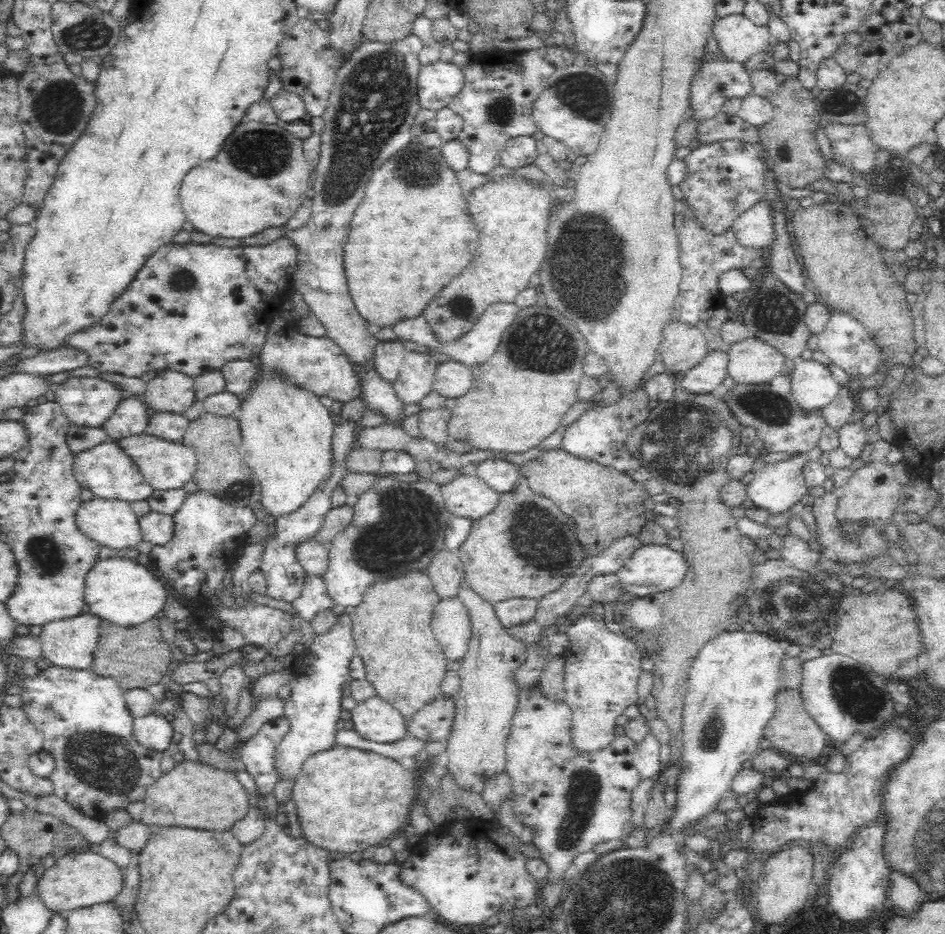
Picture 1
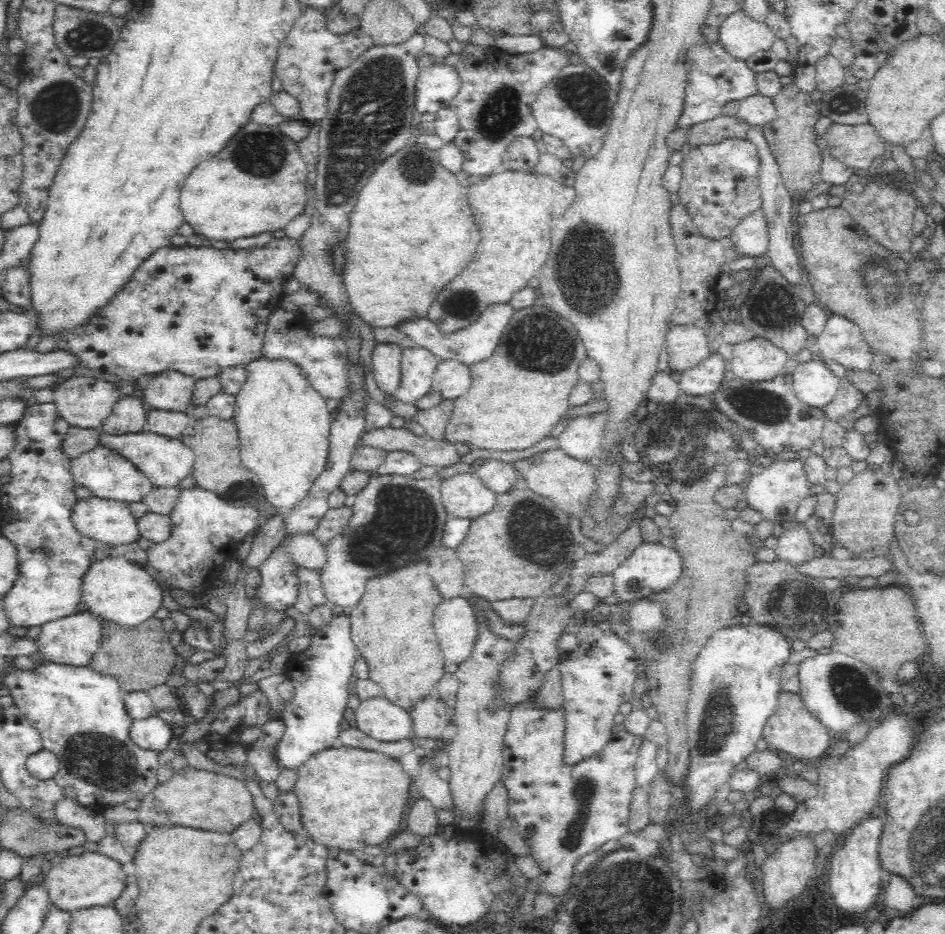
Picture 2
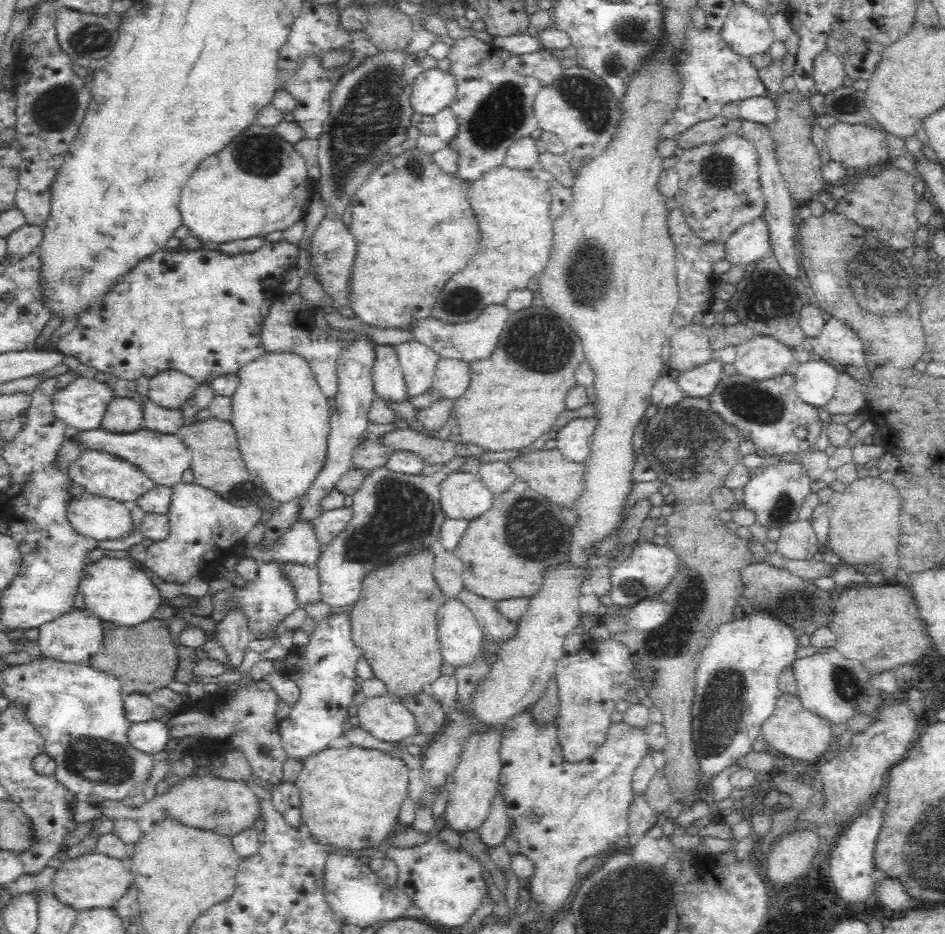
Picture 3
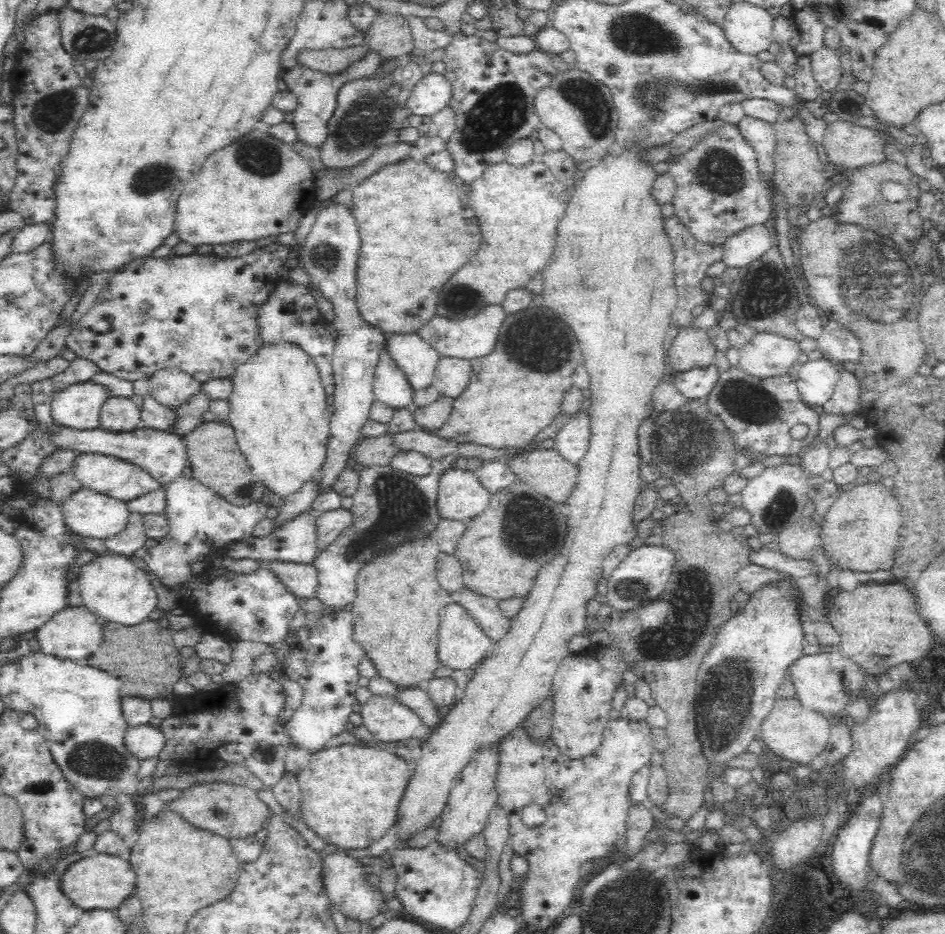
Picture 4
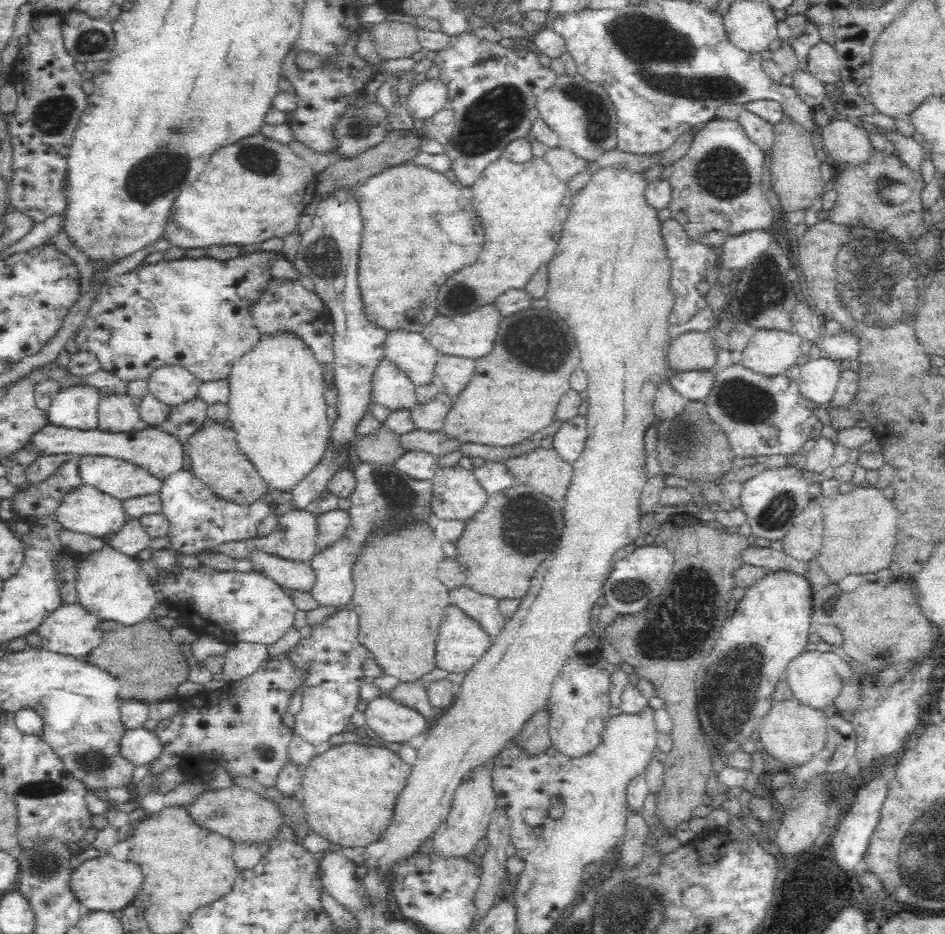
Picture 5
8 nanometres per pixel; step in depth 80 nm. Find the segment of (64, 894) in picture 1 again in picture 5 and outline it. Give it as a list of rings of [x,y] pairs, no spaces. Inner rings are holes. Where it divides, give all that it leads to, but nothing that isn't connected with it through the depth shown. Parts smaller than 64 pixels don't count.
[[[101,854],[85,861],[74,870],[70,878],[70,889],[76,893],[85,911],[118,913],[136,900],[144,879],[140,865],[130,861],[118,861],[113,856]]]

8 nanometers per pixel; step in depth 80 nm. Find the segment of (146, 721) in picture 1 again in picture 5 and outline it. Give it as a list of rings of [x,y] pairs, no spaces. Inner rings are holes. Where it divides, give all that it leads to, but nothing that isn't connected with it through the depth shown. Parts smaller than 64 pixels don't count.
[[[144,727],[125,730],[118,748],[120,756],[134,768],[150,764],[160,756],[163,749],[153,731]]]

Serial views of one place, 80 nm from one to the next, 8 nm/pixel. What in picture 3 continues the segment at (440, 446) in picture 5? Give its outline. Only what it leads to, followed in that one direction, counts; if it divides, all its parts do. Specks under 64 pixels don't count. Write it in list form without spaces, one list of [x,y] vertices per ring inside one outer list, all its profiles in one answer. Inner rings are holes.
[[[410,427],[395,429],[390,434],[380,436],[380,439],[396,451],[416,453],[426,464],[446,465],[456,456],[454,441],[440,440]]]

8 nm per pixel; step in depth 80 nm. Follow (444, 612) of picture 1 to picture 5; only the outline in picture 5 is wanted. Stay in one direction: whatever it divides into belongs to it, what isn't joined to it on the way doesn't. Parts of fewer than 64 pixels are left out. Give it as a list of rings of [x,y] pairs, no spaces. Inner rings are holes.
[[[448,606],[442,616],[436,639],[435,668],[448,673],[465,674],[490,649],[493,638],[460,608]]]

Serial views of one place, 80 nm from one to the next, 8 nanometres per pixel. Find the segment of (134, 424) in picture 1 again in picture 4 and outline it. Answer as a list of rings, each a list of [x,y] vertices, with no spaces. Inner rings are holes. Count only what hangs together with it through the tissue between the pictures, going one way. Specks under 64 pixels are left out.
[[[108,396],[99,412],[99,428],[102,430],[122,432],[137,428],[141,412],[130,397]]]

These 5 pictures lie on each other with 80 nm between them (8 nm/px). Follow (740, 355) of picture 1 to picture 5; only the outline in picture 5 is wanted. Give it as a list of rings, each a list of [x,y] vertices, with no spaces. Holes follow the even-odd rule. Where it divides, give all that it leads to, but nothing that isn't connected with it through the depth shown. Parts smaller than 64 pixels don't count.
[[[757,329],[748,346],[743,350],[740,362],[746,368],[760,374],[777,375],[784,373],[786,369],[797,366],[798,358],[802,355],[800,351],[802,342],[803,338],[794,330]]]

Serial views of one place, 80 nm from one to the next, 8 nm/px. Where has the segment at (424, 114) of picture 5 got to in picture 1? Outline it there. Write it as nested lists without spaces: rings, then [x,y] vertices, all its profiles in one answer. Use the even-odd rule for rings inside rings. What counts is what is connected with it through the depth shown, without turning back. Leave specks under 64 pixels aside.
[[[440,59],[421,65],[417,78],[417,96],[421,109],[438,112],[448,107],[460,92],[464,82],[461,68]]]

